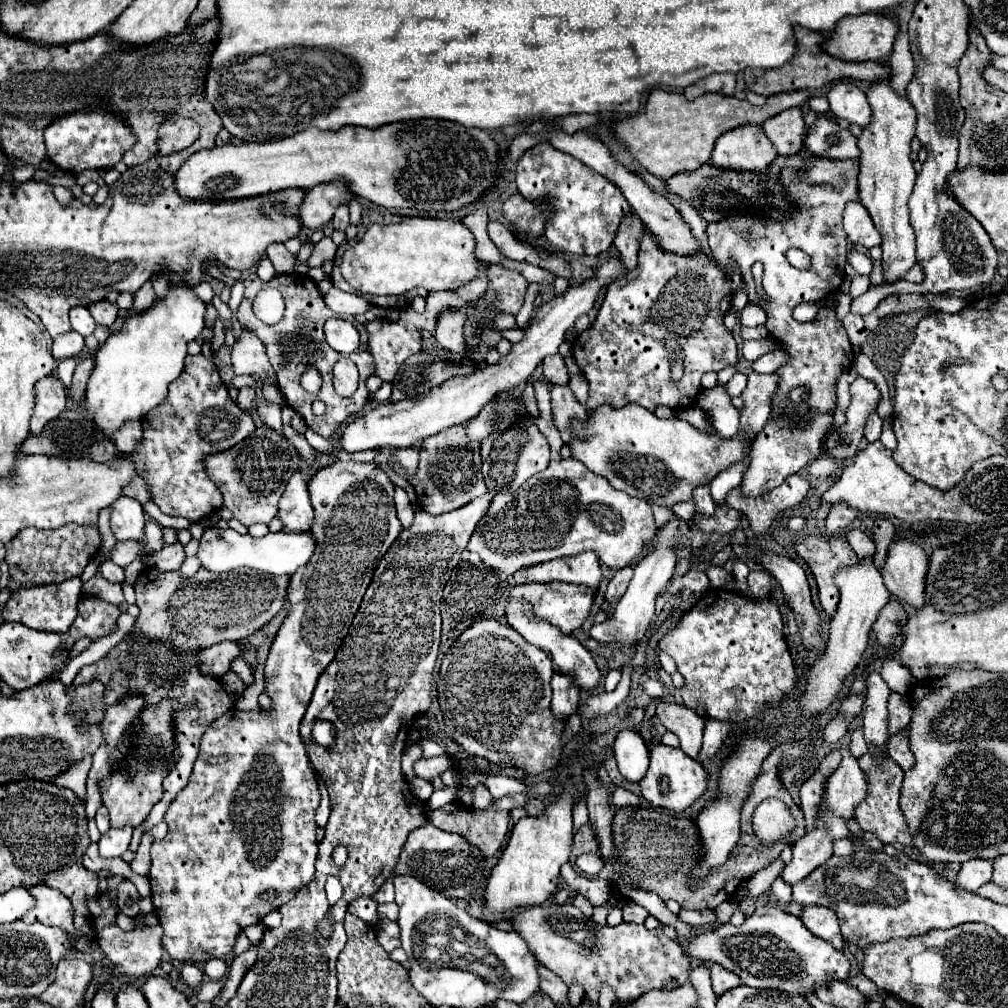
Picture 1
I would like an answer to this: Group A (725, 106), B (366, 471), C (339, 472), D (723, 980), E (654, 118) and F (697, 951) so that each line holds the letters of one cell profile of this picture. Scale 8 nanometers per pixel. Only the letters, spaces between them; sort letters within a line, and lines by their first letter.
A E
B C
D
F

